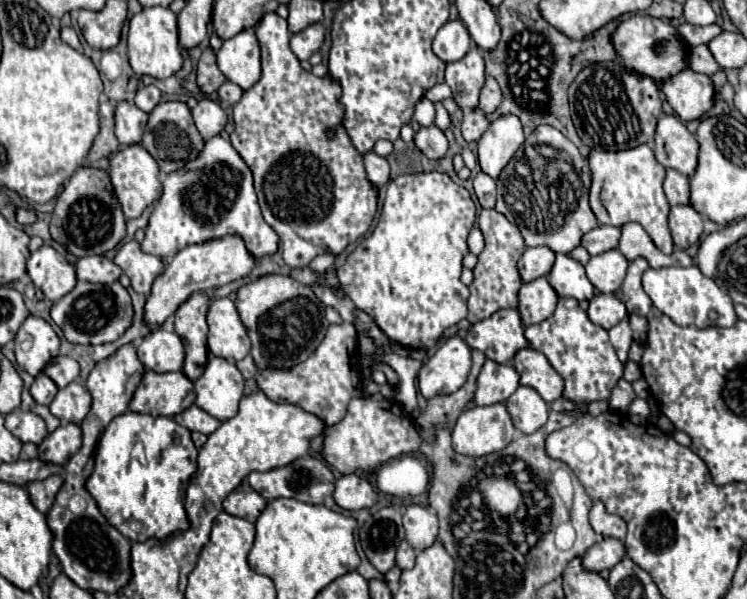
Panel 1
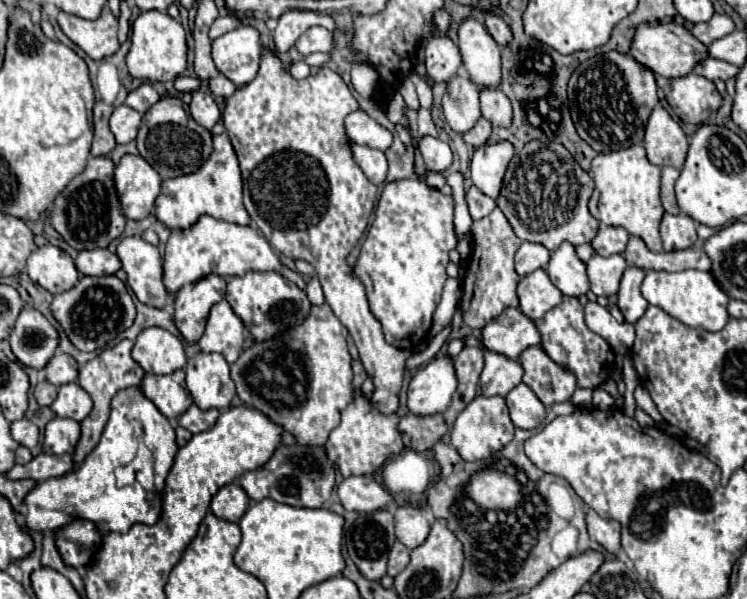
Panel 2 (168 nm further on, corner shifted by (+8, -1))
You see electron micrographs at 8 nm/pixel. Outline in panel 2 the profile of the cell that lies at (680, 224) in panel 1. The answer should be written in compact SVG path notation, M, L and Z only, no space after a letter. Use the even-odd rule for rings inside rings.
M665 214L661 220L661 240L665 252L693 246L697 240L693 218L689 218L687 214Z

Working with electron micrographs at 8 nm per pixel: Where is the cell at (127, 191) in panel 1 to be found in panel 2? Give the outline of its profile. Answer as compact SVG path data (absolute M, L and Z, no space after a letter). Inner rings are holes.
M127 154L115 168L115 188L125 216L141 220L155 210L161 176L141 156Z

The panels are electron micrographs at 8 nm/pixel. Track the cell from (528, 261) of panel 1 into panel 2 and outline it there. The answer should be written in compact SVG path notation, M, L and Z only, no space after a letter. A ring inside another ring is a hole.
M523 242L515 254L515 270L519 276L527 276L537 268L545 268L549 262L549 250L541 244Z

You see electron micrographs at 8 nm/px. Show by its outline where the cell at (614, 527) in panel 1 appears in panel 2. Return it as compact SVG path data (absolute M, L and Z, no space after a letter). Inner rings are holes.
M595 510L587 512L587 528L589 536L599 542L607 552L615 554L621 548L621 530L617 520L601 518Z

